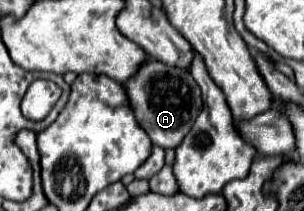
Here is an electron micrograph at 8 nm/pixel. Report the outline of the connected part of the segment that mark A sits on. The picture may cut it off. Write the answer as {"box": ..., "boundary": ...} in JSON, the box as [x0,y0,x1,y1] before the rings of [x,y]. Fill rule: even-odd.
{"box":[122,59,202,149],"boundary":[[[146,59],[146,63],[138,67],[136,75],[122,83],[122,87],[126,89],[138,125],[148,133],[152,143],[162,149],[178,147],[178,143],[190,131],[194,119],[202,109],[200,87],[194,83],[192,75],[188,71],[182,71],[178,67],[166,67],[164,63],[152,59]]]}

